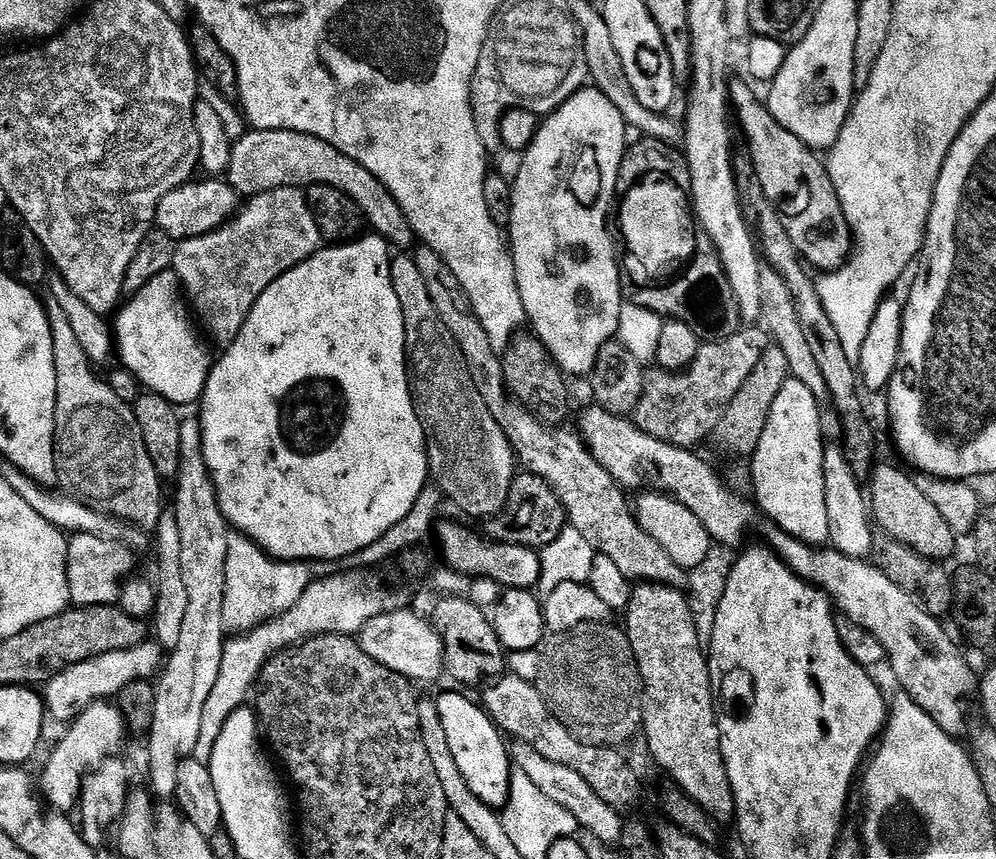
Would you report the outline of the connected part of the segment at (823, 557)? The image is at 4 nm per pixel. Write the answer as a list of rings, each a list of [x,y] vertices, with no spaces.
[[[773,527],[771,529],[772,533],[769,534],[767,543],[770,545],[773,553],[779,556],[781,560],[784,561],[784,565],[788,567],[792,573],[796,576],[800,576],[807,584],[814,584],[820,591],[828,595],[828,599],[832,601],[835,611],[842,616],[849,616],[849,618],[856,623],[858,626],[862,626],[862,630],[870,630],[870,634],[874,634],[874,638],[878,638],[878,642],[882,642],[884,647],[884,654],[886,657],[887,667],[892,667],[892,672],[896,675],[896,680],[900,685],[898,685],[899,691],[905,692],[946,732],[946,734],[960,738],[964,732],[964,700],[963,696],[968,696],[977,691],[978,688],[978,676],[977,673],[972,673],[972,668],[970,665],[964,661],[964,656],[962,653],[956,649],[956,644],[954,641],[948,637],[948,632],[943,628],[941,621],[937,617],[932,616],[931,613],[927,611],[923,603],[913,593],[907,592],[904,589],[900,589],[894,583],[890,582],[889,578],[886,578],[885,574],[882,574],[881,570],[875,568],[875,566],[869,562],[867,559],[858,559],[847,557],[846,554],[842,554],[835,550],[831,546],[813,546],[810,544],[805,544],[803,540],[795,540],[790,534],[786,534],[781,528]]]

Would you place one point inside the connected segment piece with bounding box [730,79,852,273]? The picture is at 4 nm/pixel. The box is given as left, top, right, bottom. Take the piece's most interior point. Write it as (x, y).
(792, 178)

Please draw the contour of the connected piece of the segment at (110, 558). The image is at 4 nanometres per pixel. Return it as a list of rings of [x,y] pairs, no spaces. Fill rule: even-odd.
[[[94,534],[68,536],[68,599],[73,605],[89,608],[115,605],[120,599],[120,585],[133,575],[137,558],[134,552],[118,541],[103,540]]]

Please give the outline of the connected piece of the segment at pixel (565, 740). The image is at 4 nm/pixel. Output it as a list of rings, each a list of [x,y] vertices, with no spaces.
[[[508,675],[493,679],[487,685],[489,688],[485,690],[484,700],[482,699],[484,711],[496,723],[501,733],[513,741],[529,743],[538,750],[542,758],[574,770],[590,784],[593,793],[598,794],[612,808],[625,810],[624,808],[634,807],[640,796],[640,784],[636,781],[635,774],[628,769],[627,762],[619,756],[621,753],[614,748],[586,746],[575,740],[566,730],[566,726],[562,726],[558,718],[548,713],[548,707],[540,701],[536,685],[531,679],[523,680],[520,676]]]

